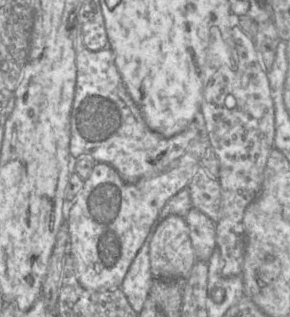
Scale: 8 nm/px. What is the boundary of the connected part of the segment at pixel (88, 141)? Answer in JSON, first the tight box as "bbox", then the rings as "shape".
{"bbox":[69,16,203,183],"shape":[[[76,16],[73,27],[76,85],[70,114],[69,151],[75,158],[90,156],[96,163],[107,163],[127,183],[136,183],[168,169],[201,134],[203,127],[196,122],[184,131],[166,138],[149,129],[115,65],[110,47],[89,50],[83,43]]]}

